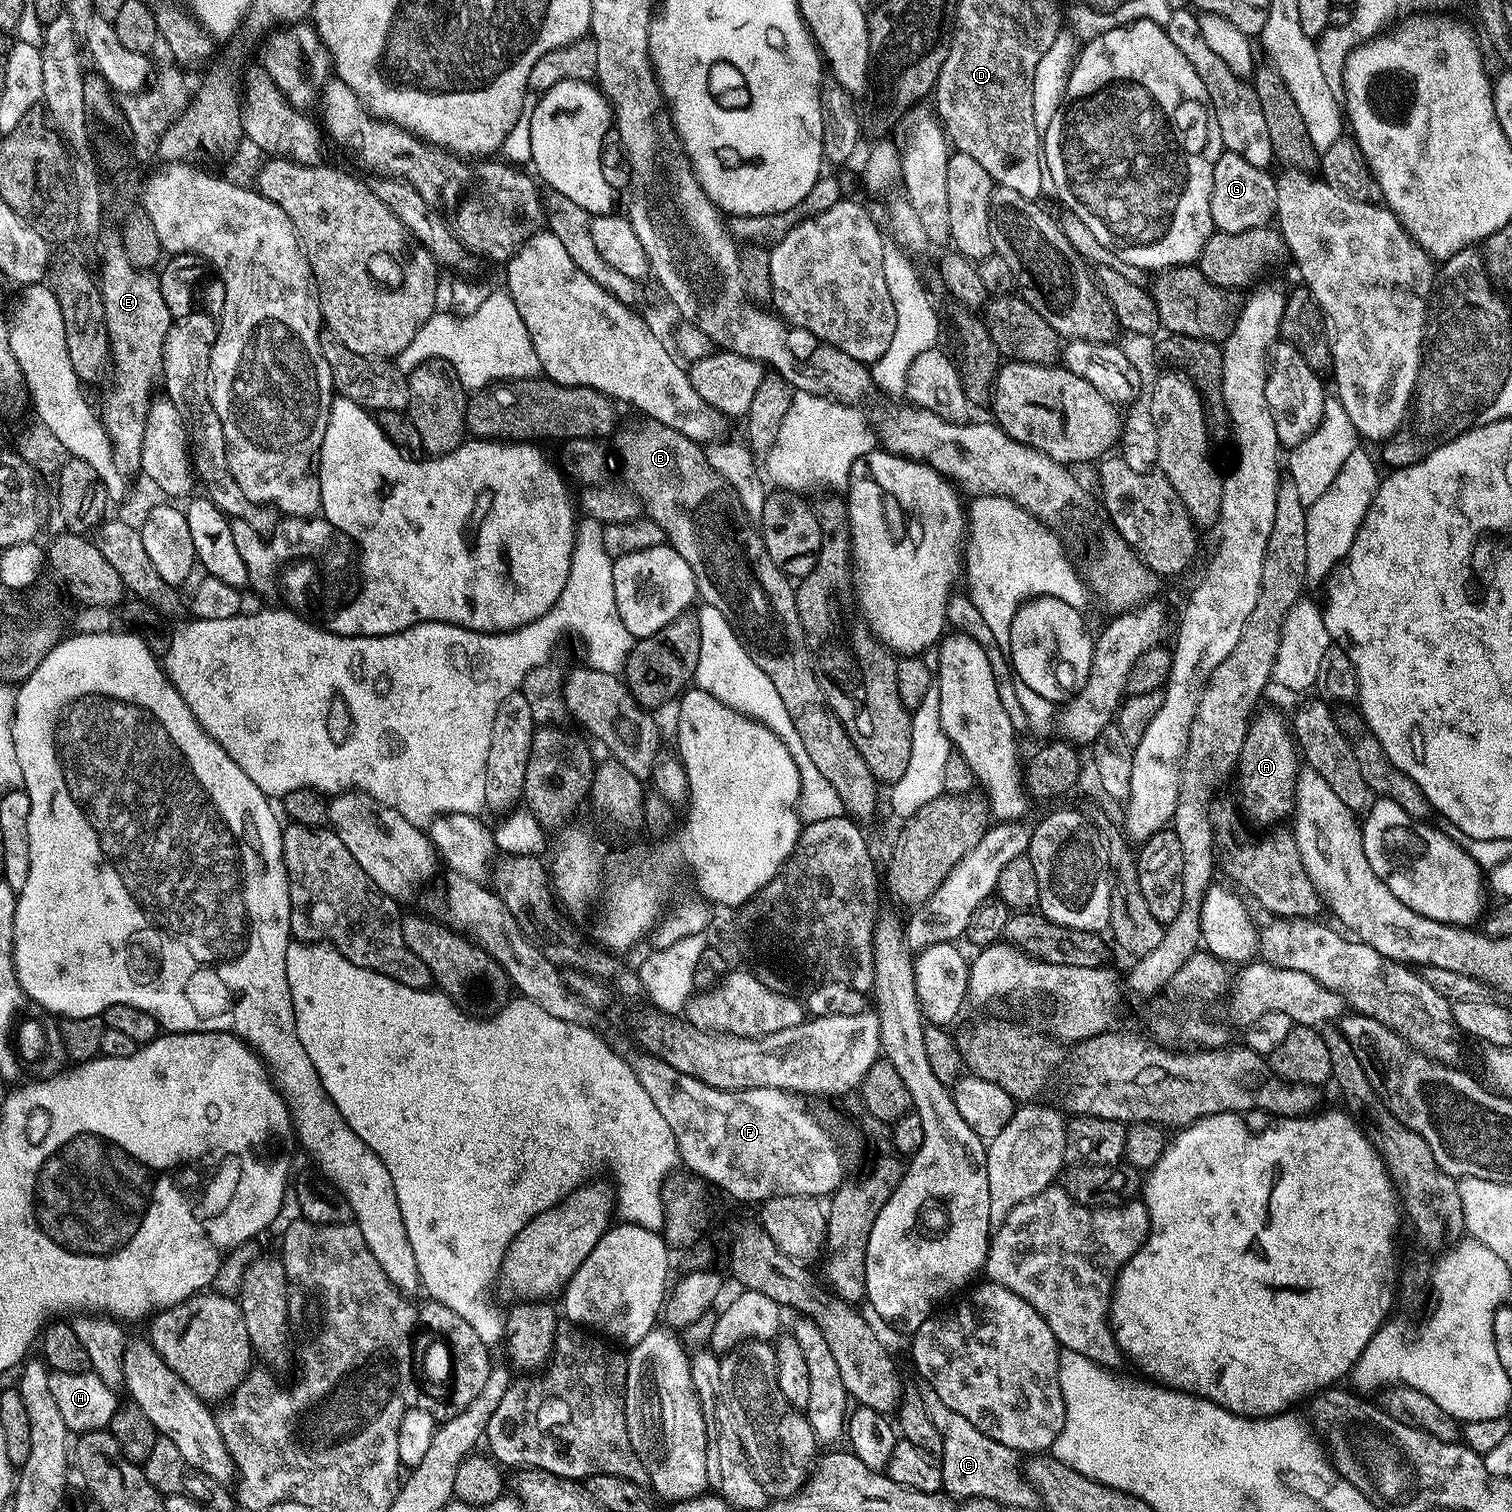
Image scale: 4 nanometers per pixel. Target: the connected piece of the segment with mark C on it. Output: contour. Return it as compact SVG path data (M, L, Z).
M930 1390L925 1391L923 1397L930 1422L934 1422L941 1435L938 1463L942 1474L942 1488L949 1497L992 1500L996 1504L1011 1506L1037 1502L1036 1488L1026 1479L1025 1469L1024 1472L1020 1469L1021 1453L989 1439L970 1422L966 1422L966 1418L951 1412Z

